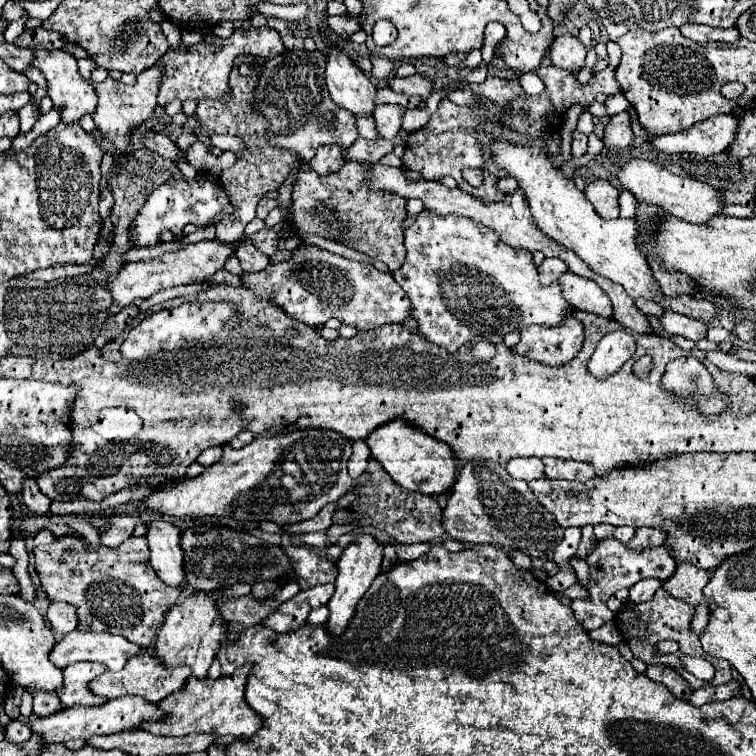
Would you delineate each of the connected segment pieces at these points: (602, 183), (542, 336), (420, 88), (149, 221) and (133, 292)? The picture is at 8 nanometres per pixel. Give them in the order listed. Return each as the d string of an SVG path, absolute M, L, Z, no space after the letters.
M606 179L588 181L584 195L598 209L600 217L604 217L604 219L616 219L618 217L618 195L620 195L620 191L614 185L610 185Z
M566 315L560 325L530 325L522 329L520 343L514 345L514 351L526 355L544 365L562 365L572 361L580 351L584 339L582 325Z
M390 75L388 77L388 87L396 93L404 93L404 95L416 95L422 99L428 99L430 91L432 91L432 81L422 77L422 75L412 75L412 77L398 77L398 75Z
M200 171L194 179L172 179L154 189L138 215L134 217L130 225L130 243L134 247L154 247L160 243L160 235L164 231L182 229L188 223L196 225L198 229L204 229L210 225L210 219L222 213L222 209L230 205L230 197L224 191L222 183L208 171Z
M216 239L212 241L200 241L194 245L188 245L182 251L176 253L164 253L158 259L144 259L138 263L126 263L116 275L104 281L104 289L112 295L112 303L118 307L130 305L134 299L148 299L160 289L174 287L174 285L186 285L186 283L200 283L202 279L208 279L218 269L224 267L226 259L236 251L236 245L220 245Z

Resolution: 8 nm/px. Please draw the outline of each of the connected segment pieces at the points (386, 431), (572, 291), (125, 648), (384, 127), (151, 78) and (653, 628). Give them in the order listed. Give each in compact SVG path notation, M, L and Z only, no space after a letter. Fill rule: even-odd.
M394 419L376 427L374 433L366 437L366 445L370 447L372 459L378 461L388 471L394 483L408 491L440 495L454 485L456 461L450 447L444 441L432 439L428 433L422 433L420 427L412 427L404 419Z
M568 271L558 279L558 283L562 287L564 299L572 307L596 313L600 317L612 317L613 309L608 297L602 293L602 289L594 281L576 277L574 273Z
M72 631L54 645L50 651L50 661L60 669L78 661L96 661L106 665L108 671L120 671L138 651L138 645L120 635Z
M378 105L374 119L376 119L376 129L384 139L392 139L402 125L402 117L406 113L406 107L402 105Z
M158 65L140 73L136 85L122 85L120 81L110 79L110 77L102 83L94 83L94 91L98 95L98 107L92 117L94 117L94 123L100 129L100 133L104 137L108 137L110 143L116 147L116 155L130 153L128 135L134 127L138 127L142 121L146 121L152 115L152 111L156 107L158 83L160 83L160 67Z
M658 589L656 595L652 597L652 601L648 603L640 603L640 605L624 605L618 613L616 613L616 625L624 637L624 641L628 641L634 657L646 661L648 665L652 663L664 663L664 665L670 665L674 667L678 673L682 673L682 677L692 685L692 689L700 689L702 685L722 685L722 683L728 683L732 679L732 669L730 669L730 663L724 661L724 659L714 659L710 655L706 655L700 647L700 641L698 641L698 635L692 631L692 617L696 613L696 607L692 607L690 603L682 601L682 599L676 599L672 597L668 591L664 589ZM664 639L674 639L680 649L676 653L670 653L670 655L660 655L656 651L656 645ZM682 655L690 655L690 657L702 657L706 661L710 661L716 669L716 675L712 681L702 681L698 677L694 677L692 673L688 673L684 667L682 667L682 661L680 657Z

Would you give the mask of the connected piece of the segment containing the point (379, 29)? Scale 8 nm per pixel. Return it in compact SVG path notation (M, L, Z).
M379 20L373 27L372 38L376 45L388 45L396 40L397 30L391 22Z

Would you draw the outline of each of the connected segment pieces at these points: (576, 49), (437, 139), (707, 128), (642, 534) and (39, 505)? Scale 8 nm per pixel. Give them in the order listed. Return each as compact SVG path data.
M564 33L564 35L558 35L552 41L552 45L548 49L548 57L550 57L552 65L556 65L560 69L566 69L570 73L576 73L584 65L586 49L584 49L584 45L580 43L578 37L574 37L570 33Z
M482 97L486 103L486 111L482 109L470 109L470 107L458 107L448 99L442 99L438 105L438 111L432 115L432 119L426 123L426 127L414 131L408 135L406 141L406 151L402 157L404 167L414 169L418 173L424 175L424 179L442 179L446 175L454 177L458 181L458 187L466 193L472 193L484 201L498 201L504 199L504 193L500 193L496 189L496 177L492 177L488 171L484 171L484 183L480 187L472 187L466 183L466 179L462 177L462 171L472 167L472 169L482 169L484 161L482 161L482 147L476 139L476 133L472 127L476 127L478 117L486 115L490 119L494 119L494 115L502 109L500 105L494 105L492 101L488 101L486 97Z
M712 115L686 131L654 137L652 145L662 153L696 153L710 157L722 153L736 139L738 127L740 121L736 115Z
M640 527L636 529L634 539L628 543L630 549L648 549L648 547L656 547L662 545L666 539L666 531L664 529L656 529L656 527Z
M24 477L22 483L22 499L26 503L26 507L34 513L46 513L50 507L50 499L44 497L36 485L34 477Z

